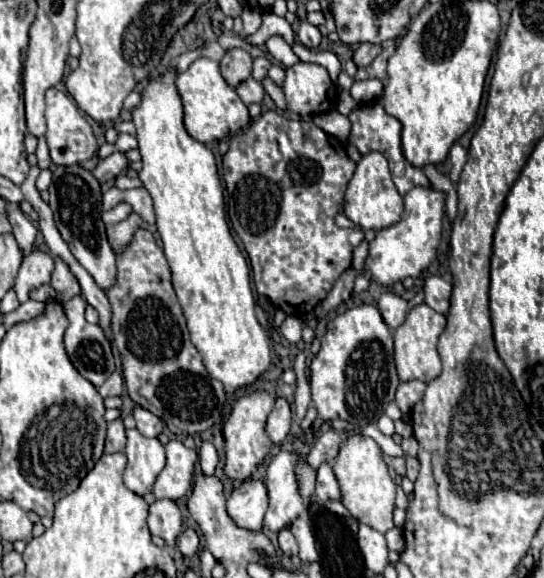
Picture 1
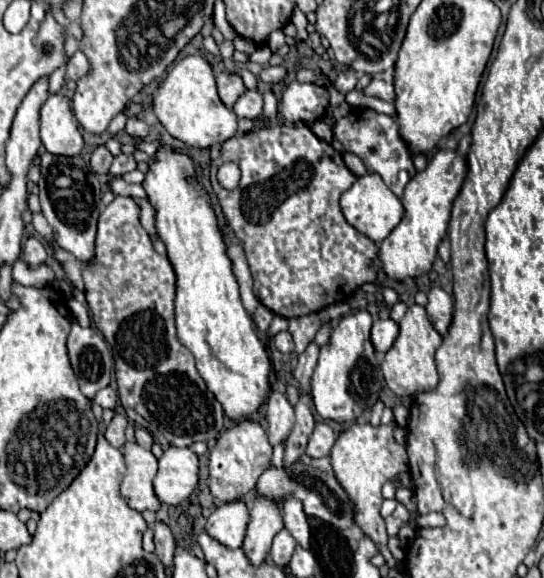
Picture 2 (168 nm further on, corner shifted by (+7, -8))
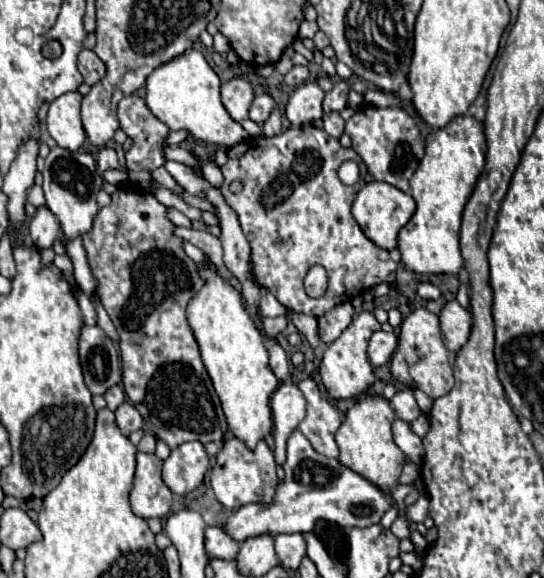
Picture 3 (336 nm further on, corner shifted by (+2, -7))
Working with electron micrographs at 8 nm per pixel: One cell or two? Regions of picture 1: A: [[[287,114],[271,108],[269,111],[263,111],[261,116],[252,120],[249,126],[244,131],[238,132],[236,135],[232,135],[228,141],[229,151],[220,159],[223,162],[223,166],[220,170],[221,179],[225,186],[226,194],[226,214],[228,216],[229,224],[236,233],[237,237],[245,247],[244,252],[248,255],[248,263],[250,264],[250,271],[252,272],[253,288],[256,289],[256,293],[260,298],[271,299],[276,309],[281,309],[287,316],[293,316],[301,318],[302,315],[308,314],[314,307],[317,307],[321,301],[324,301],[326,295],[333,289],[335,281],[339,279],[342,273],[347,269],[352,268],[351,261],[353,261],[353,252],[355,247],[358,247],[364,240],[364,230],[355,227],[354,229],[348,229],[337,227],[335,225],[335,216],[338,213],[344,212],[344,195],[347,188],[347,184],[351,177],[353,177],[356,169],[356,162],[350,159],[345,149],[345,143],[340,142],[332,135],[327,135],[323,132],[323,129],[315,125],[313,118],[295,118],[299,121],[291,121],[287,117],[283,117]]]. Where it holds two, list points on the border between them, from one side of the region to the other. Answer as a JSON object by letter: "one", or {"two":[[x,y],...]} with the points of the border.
{"A":"one"}

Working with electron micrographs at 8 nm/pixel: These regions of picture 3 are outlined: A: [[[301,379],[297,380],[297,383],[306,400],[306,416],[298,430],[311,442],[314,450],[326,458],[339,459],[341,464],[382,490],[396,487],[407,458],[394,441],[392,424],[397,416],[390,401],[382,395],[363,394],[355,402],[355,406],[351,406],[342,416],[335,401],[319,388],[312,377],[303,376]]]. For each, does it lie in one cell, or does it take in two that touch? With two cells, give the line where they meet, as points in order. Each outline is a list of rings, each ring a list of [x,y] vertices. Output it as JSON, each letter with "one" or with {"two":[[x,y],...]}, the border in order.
{"A":{"two":[[343,416],[333,436],[339,451],[338,458]]}}

